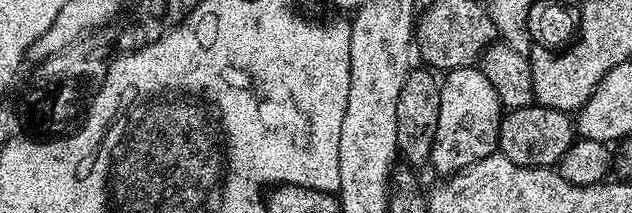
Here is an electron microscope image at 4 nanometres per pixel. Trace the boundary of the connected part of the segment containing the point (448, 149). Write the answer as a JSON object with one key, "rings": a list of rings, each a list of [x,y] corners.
{"rings":[[[479,67],[450,70],[442,78],[439,90],[441,111],[437,119],[437,135],[429,165],[443,173],[439,175],[454,175],[496,152],[499,144],[499,124],[503,122],[505,106],[493,83],[485,79],[482,68]]]}

